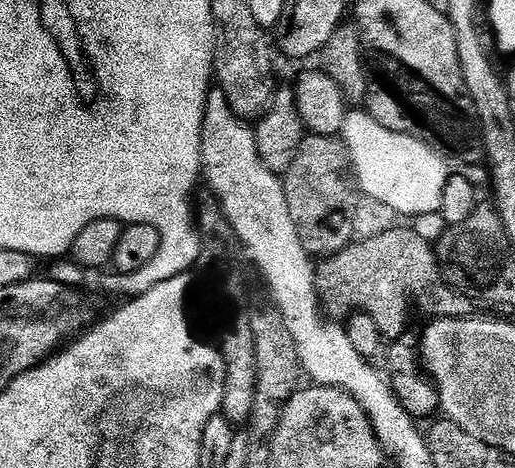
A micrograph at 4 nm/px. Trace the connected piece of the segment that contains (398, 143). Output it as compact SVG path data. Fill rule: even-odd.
M353 109L346 114L340 138L349 151L349 159L353 162L353 173L362 196L374 199L401 215L433 215L441 210L444 186L451 176L450 164L444 155L433 151L423 141L410 135L400 135L391 129L383 129L373 116L365 109Z

